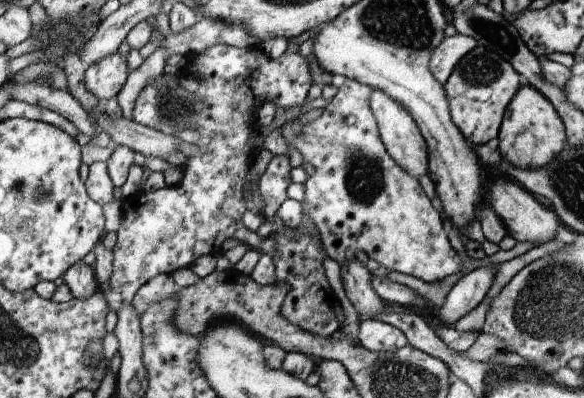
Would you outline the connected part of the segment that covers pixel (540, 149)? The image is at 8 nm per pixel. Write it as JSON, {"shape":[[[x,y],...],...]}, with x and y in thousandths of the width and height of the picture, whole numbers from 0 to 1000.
{"shape":[[[906,211],[896,214],[865,276],[853,349],[853,379],[865,407],[882,422],[916,427],[937,417],[967,372],[967,312],[954,274],[926,231]]]}

